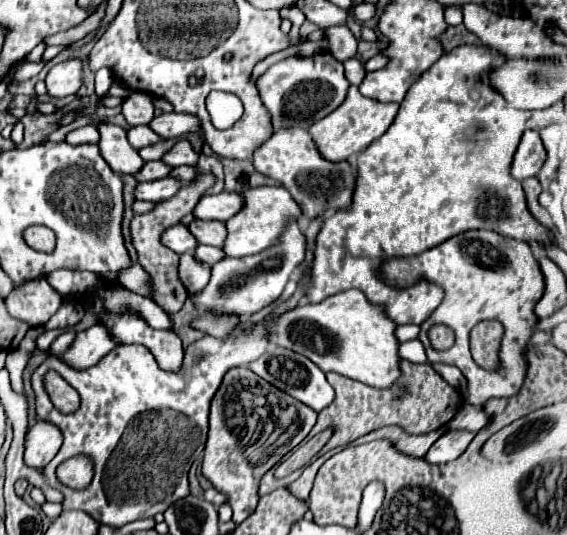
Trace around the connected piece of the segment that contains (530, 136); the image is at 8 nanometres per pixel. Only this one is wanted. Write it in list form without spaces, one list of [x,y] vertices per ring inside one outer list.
[[[526,130],[522,134],[520,146],[518,146],[514,162],[512,162],[512,176],[516,180],[538,176],[544,162],[546,162],[546,150],[542,146],[538,130]]]

